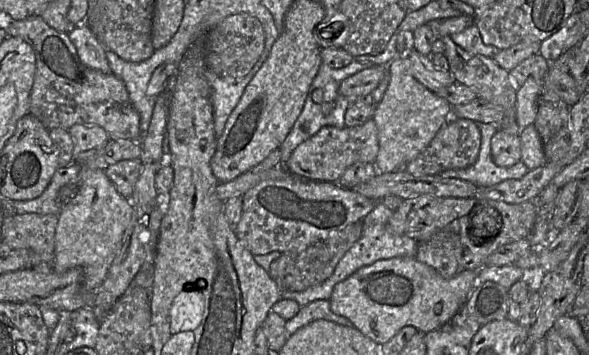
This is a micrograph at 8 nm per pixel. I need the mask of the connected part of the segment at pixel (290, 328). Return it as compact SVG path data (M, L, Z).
M318 300L301 307L296 316L286 321L286 331L288 335L292 335L316 320L326 320L340 326L353 327L347 318L331 311L328 300Z

